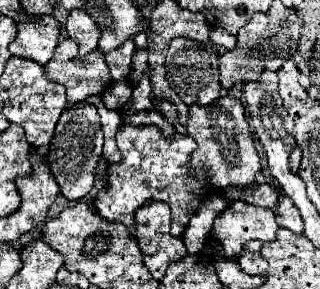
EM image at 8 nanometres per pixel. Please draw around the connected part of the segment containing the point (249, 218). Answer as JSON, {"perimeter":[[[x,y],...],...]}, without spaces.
{"perimeter":[[[234,201],[214,219],[210,241],[220,243],[220,251],[226,258],[237,260],[247,241],[274,241],[276,231],[278,223],[270,209]]]}

